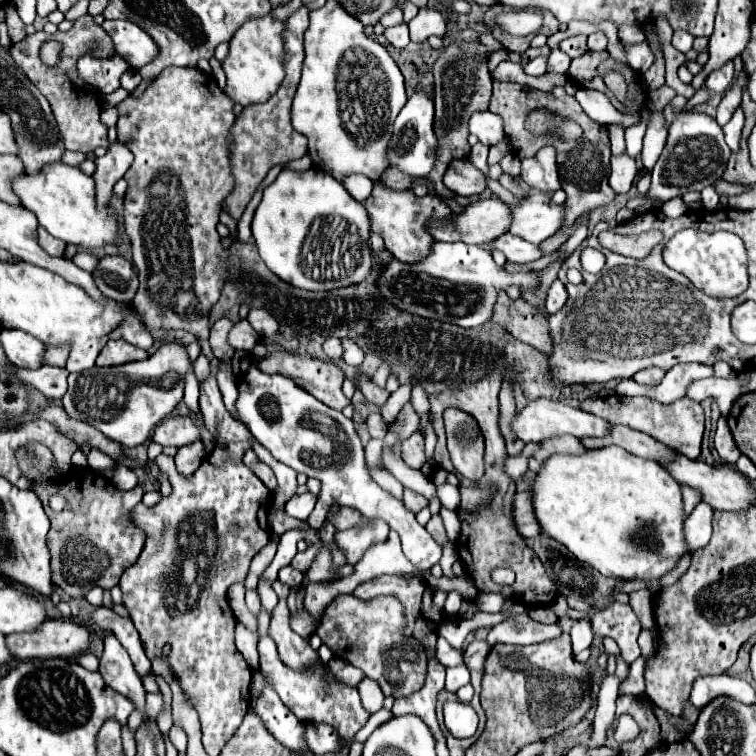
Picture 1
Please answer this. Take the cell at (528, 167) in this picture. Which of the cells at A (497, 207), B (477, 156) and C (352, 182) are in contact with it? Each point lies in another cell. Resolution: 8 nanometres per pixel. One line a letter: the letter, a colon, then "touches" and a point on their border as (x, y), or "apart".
A: apart
B: apart
C: apart

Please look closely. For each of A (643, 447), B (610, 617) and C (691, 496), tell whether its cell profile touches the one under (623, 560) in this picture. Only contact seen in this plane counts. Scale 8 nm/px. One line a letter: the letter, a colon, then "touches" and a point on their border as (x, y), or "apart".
A: touches (625, 450)
B: apart
C: touches (682, 502)

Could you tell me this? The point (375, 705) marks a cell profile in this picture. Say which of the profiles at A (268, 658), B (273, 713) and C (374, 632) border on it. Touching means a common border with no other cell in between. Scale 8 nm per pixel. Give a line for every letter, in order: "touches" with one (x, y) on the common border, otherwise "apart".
A: touches (361, 701)
B: apart
C: touches (376, 683)

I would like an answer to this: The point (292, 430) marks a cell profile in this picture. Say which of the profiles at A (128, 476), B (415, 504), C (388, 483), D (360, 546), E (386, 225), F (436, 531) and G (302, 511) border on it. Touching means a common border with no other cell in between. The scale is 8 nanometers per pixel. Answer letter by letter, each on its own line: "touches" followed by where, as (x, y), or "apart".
A: apart
B: touches (407, 507)
C: touches (381, 486)
D: touches (380, 519)
E: apart
F: touches (432, 536)
G: touches (313, 508)

